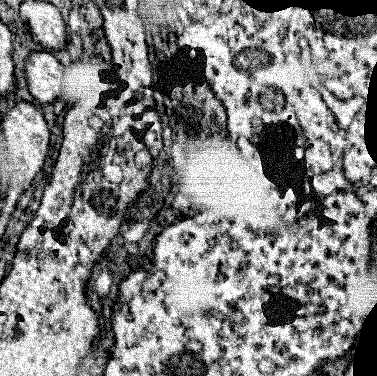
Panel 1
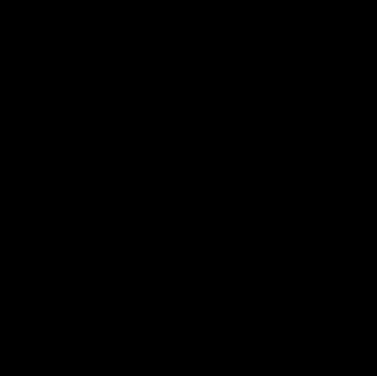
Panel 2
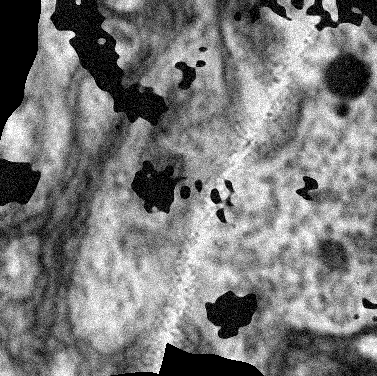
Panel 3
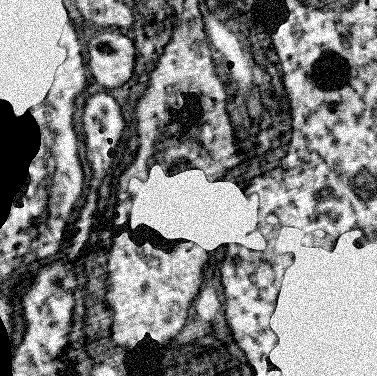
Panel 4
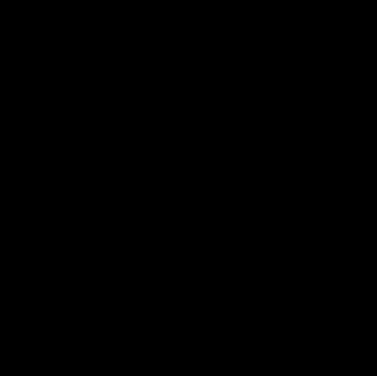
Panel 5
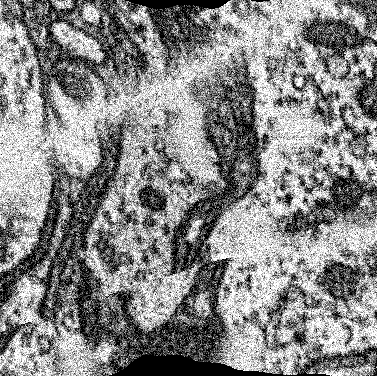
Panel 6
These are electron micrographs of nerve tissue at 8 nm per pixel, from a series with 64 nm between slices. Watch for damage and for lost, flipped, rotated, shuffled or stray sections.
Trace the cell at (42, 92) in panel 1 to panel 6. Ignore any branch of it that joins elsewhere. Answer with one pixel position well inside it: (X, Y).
(79, 97)

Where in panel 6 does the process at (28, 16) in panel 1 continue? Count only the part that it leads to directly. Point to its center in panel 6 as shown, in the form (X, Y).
(83, 47)

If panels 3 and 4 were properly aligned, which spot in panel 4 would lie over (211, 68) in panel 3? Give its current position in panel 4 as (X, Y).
(200, 66)

